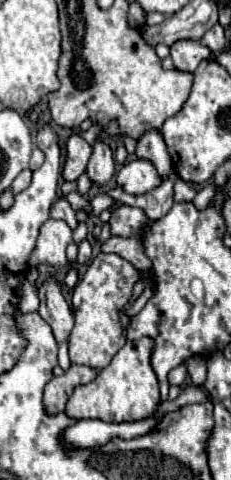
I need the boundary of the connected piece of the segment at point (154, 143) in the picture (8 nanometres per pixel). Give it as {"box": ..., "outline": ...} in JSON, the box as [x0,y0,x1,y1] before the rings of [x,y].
{"box":[135,129,171,179],"outline":[[[149,129],[147,133],[143,133],[143,137],[137,139],[137,149],[135,149],[135,155],[139,159],[147,159],[151,161],[159,175],[165,179],[171,171],[171,155],[167,153],[167,145],[159,133],[159,129]]]}

